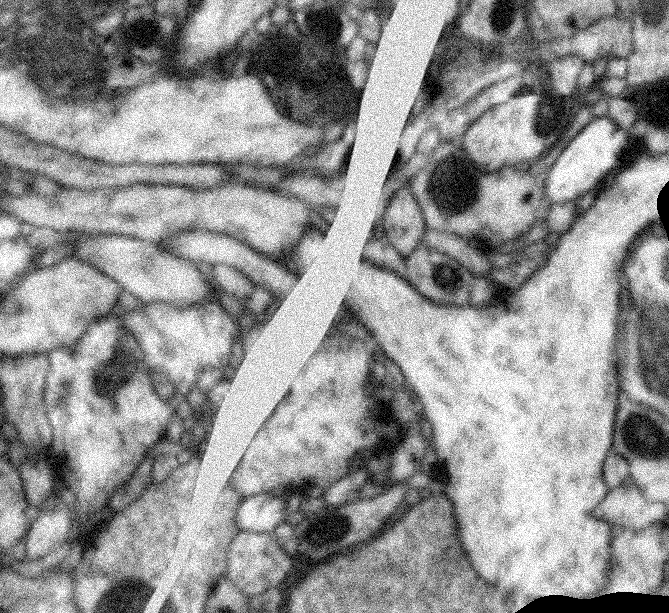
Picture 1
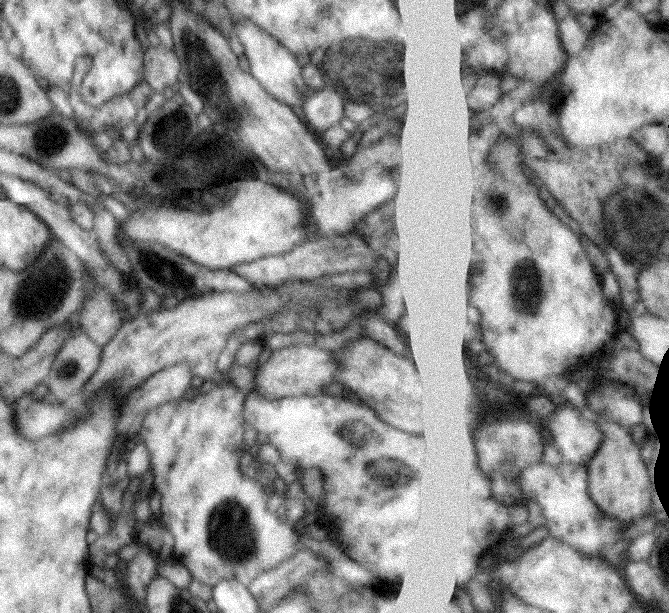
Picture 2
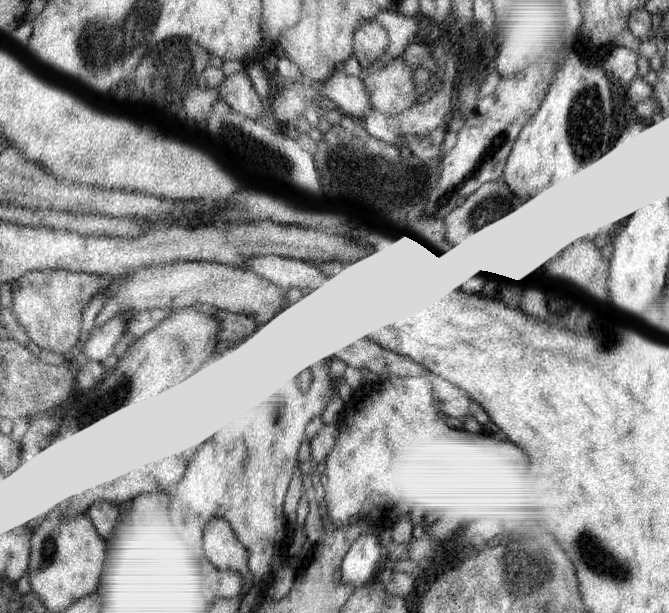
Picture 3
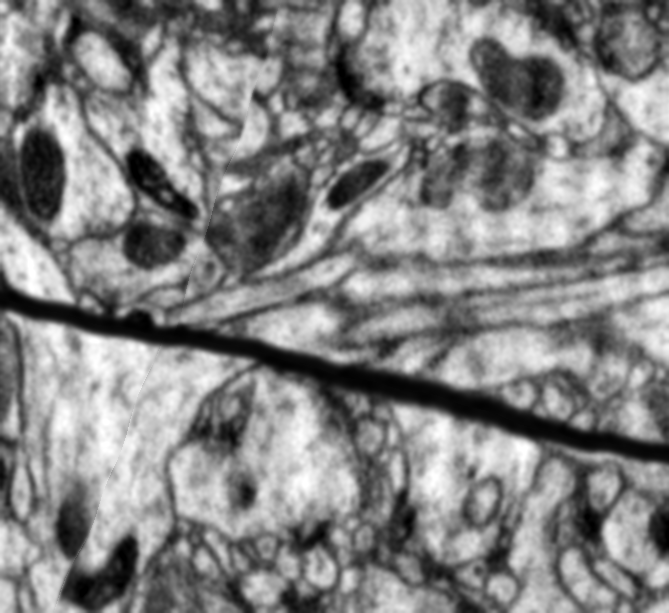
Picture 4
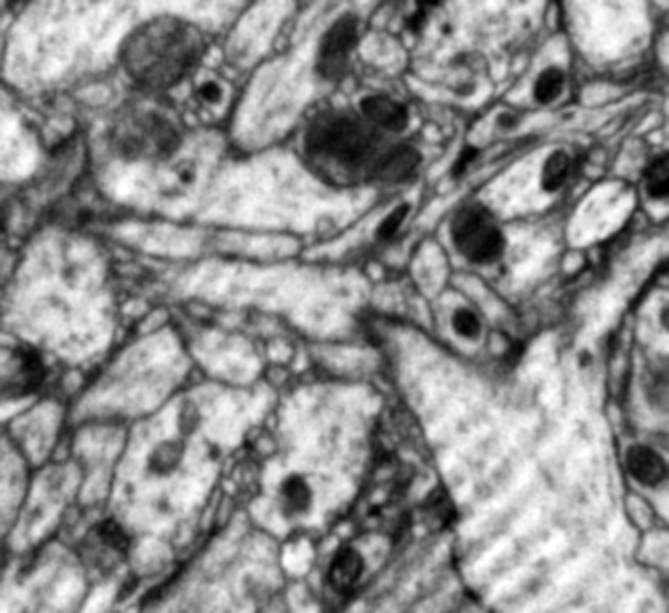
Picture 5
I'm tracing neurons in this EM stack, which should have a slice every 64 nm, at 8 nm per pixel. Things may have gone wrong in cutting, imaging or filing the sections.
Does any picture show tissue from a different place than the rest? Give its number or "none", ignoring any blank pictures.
none

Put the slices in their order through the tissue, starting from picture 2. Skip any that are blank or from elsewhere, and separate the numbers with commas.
2, 5, 1, 3, 4

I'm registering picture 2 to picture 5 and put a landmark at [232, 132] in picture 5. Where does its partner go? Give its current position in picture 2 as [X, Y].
[314, 154]

